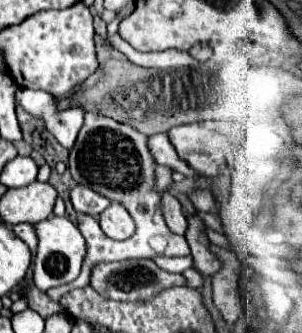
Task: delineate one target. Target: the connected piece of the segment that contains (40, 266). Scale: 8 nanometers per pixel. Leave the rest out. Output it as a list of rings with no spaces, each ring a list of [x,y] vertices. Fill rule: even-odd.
[[[51,216],[45,222],[33,224],[37,234],[37,254],[33,258],[33,280],[39,290],[49,290],[53,286],[67,284],[79,276],[81,262],[85,256],[85,238],[81,236],[79,228],[69,222],[67,218]]]

